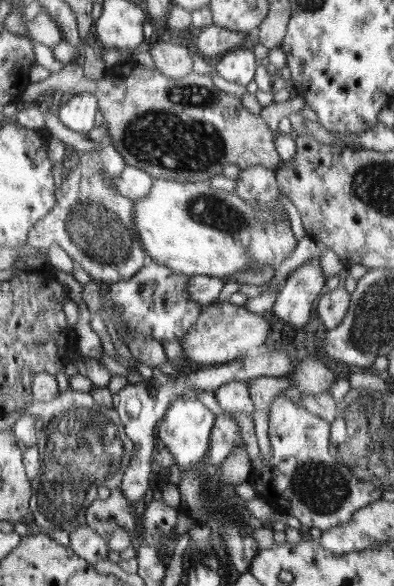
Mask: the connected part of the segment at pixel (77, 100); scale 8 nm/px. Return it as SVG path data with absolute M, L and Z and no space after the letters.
M81 93L74 95L72 99L58 106L54 111L67 128L83 135L95 127L95 114L98 109L98 98L95 95Z

